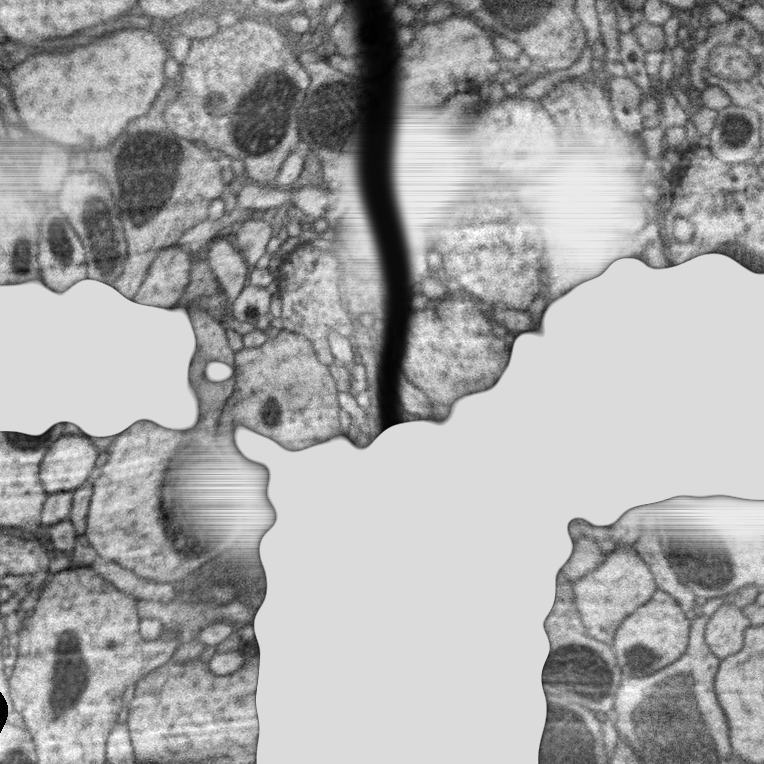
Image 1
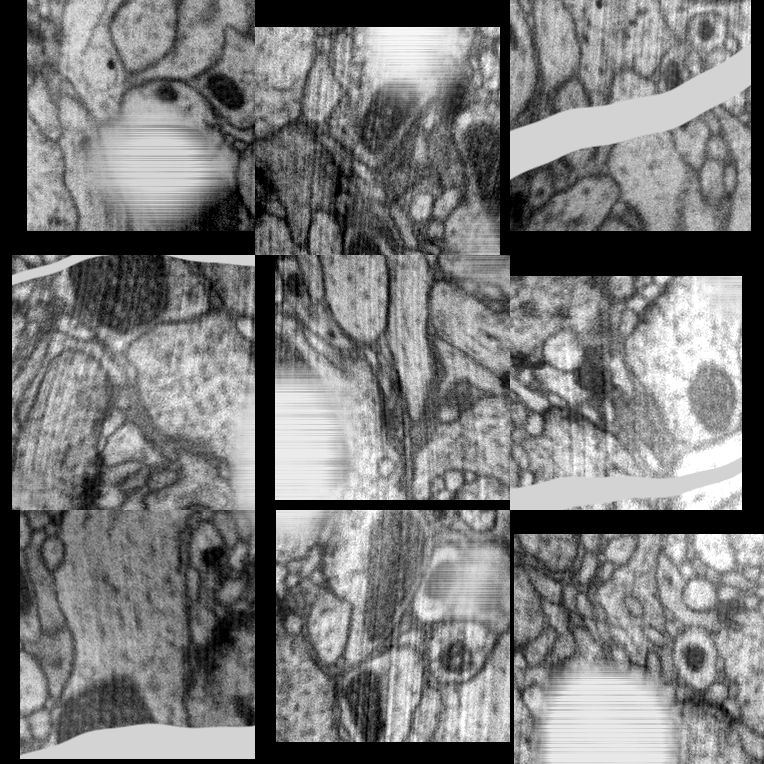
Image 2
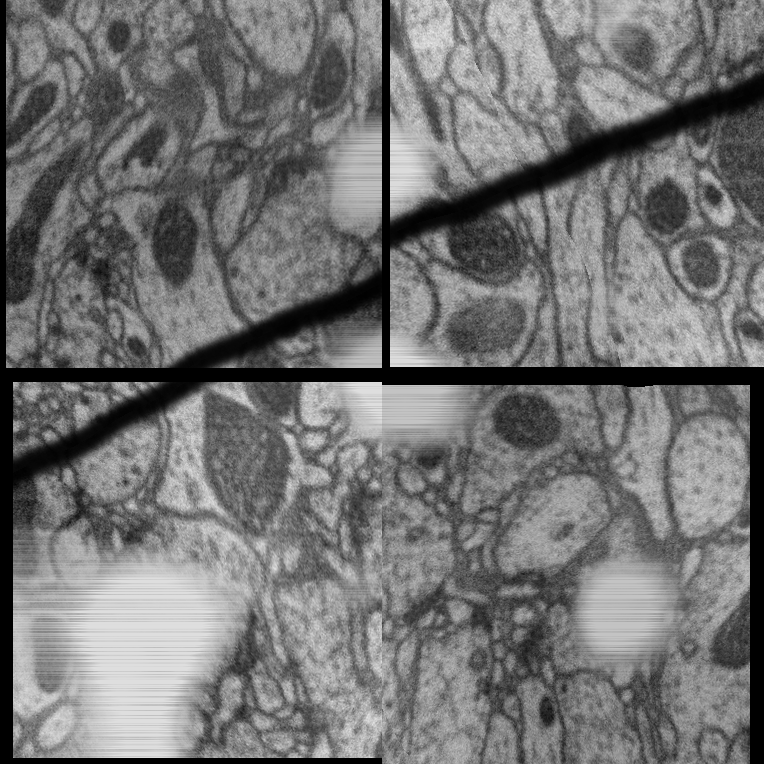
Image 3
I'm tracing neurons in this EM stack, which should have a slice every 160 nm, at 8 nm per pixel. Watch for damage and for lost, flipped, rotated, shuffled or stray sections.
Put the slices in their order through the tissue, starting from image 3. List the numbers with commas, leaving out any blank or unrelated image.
3, 2, 1

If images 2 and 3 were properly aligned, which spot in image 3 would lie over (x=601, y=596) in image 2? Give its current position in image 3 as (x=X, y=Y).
(x=442, y=529)

